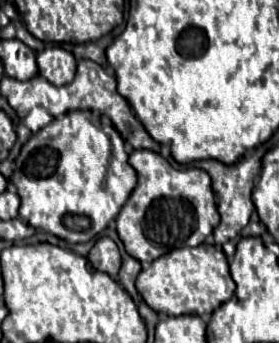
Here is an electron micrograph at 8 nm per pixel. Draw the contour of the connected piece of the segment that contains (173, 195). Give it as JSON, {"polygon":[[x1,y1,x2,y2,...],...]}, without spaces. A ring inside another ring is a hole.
{"polygon":[[135,150,129,164,139,176,139,184,117,216,117,234,135,260,149,266,161,254,183,246,199,246,219,224,211,176,201,168,177,170,161,154]]}

